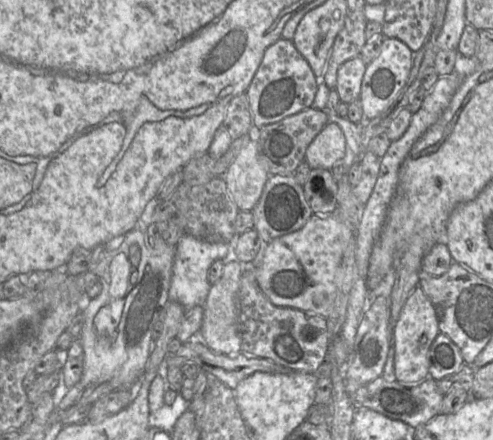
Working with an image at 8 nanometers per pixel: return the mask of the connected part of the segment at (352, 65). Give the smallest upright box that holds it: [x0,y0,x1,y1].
[335,57,366,104]

